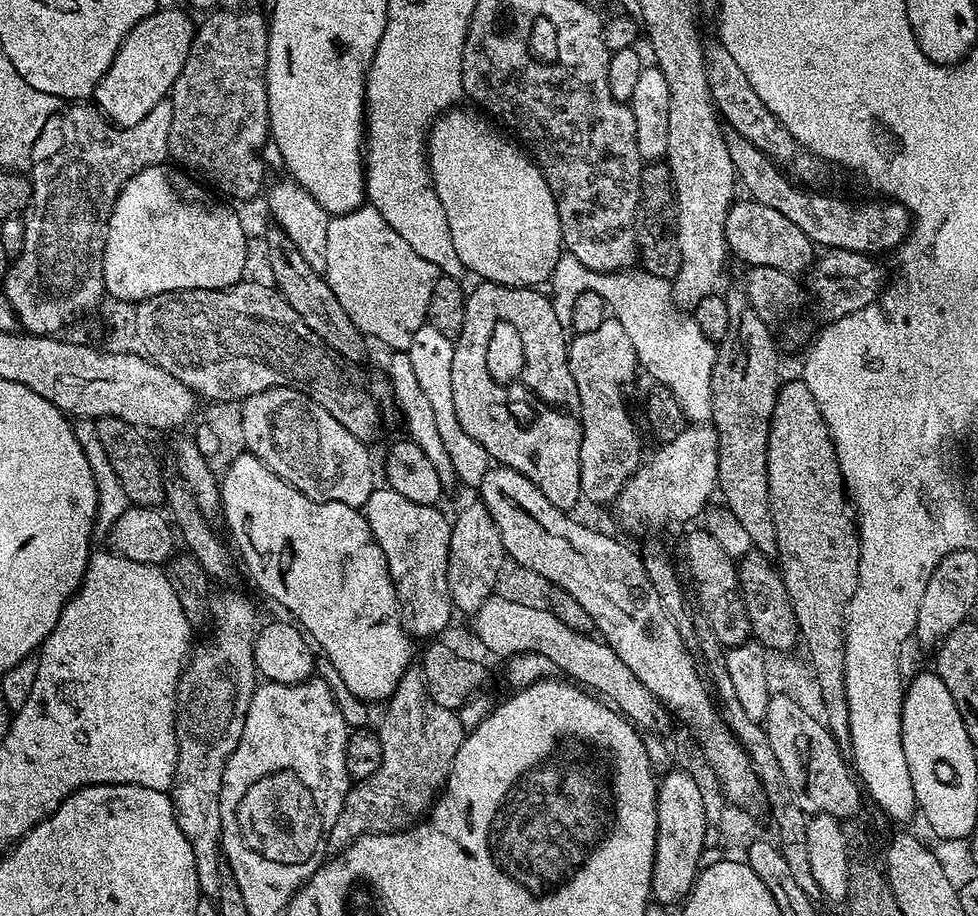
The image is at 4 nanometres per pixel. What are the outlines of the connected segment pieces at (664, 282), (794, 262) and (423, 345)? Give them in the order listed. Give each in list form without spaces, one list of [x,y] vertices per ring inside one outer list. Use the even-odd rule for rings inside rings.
[[[563,253],[548,280],[548,287],[550,286],[551,290],[549,290],[550,299],[559,325],[564,329],[569,329],[572,312],[578,297],[586,291],[597,292],[603,297],[614,318],[625,327],[630,342],[634,343],[637,363],[641,369],[643,371],[645,369],[654,378],[655,383],[666,385],[675,394],[679,409],[682,410],[689,423],[707,423],[712,414],[712,378],[717,345],[702,334],[702,330],[699,329],[693,317],[684,314],[684,317],[679,320],[672,313],[672,308],[675,309],[676,303],[672,294],[672,283],[667,277],[652,275],[643,270],[637,272],[638,274],[634,274],[635,271],[625,270],[623,272],[600,273],[584,266],[574,255]]]
[[[751,198],[737,199],[729,208],[726,214],[726,222],[724,223],[724,243],[727,251],[732,252],[740,260],[745,260],[745,265],[751,266],[757,264],[758,266],[774,266],[774,270],[782,270],[783,272],[790,272],[793,274],[807,273],[808,269],[814,263],[814,245],[812,240],[806,236],[798,228],[790,222],[785,215],[780,214],[776,210],[770,209],[768,206],[760,205],[758,201]]]
[[[425,322],[418,330],[414,330],[414,338],[410,338],[410,346],[406,350],[410,356],[411,368],[414,369],[418,385],[426,394],[431,409],[434,410],[435,425],[438,426],[438,435],[450,454],[451,465],[454,466],[454,474],[466,487],[479,489],[482,478],[486,478],[489,468],[493,467],[494,461],[488,455],[481,444],[474,442],[466,430],[458,422],[458,414],[454,410],[454,350],[456,345],[453,337],[441,334]]]

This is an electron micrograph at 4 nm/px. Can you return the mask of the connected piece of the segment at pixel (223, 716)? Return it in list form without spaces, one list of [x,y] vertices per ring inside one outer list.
[[[224,592],[221,596],[213,595],[210,600],[210,612],[216,616],[216,633],[212,640],[197,643],[190,652],[190,662],[185,663],[184,671],[176,687],[176,773],[172,779],[170,795],[172,808],[176,811],[176,821],[194,850],[194,866],[198,870],[200,891],[205,897],[216,896],[218,881],[218,862],[222,859],[220,846],[220,791],[222,774],[228,756],[238,746],[242,738],[242,726],[246,722],[246,710],[250,698],[258,687],[256,659],[252,653],[252,641],[256,624],[256,612],[252,604],[240,592]]]

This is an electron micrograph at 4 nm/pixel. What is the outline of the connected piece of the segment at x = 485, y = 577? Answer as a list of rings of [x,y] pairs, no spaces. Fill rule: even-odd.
[[[483,501],[472,502],[457,514],[451,525],[447,584],[450,586],[453,607],[457,611],[474,614],[493,593],[495,576],[505,563],[506,553],[501,534]]]

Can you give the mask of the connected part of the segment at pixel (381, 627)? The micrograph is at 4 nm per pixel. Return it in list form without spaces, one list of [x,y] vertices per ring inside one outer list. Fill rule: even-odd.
[[[251,454],[243,455],[233,458],[232,465],[225,470],[224,476],[222,472],[222,479],[220,480],[220,502],[222,505],[222,517],[224,516],[229,530],[232,531],[232,540],[236,543],[236,548],[240,551],[240,556],[244,559],[244,564],[248,567],[248,572],[252,575],[253,582],[270,599],[277,600],[289,612],[287,615],[307,633],[311,643],[319,651],[326,654],[330,662],[333,663],[334,670],[338,672],[339,677],[345,682],[350,693],[365,702],[375,702],[374,700],[380,700],[380,702],[387,701],[388,697],[392,695],[393,690],[398,686],[398,682],[402,679],[404,673],[408,671],[410,665],[413,663],[413,641],[410,639],[408,633],[404,631],[403,624],[400,623],[396,602],[396,587],[392,585],[392,579],[388,577],[386,554],[382,554],[382,550],[376,544],[374,534],[368,525],[368,519],[365,518],[361,509],[351,508],[342,502],[311,500],[310,497],[301,494],[297,488],[290,486],[285,480],[275,476],[257,456]]]

